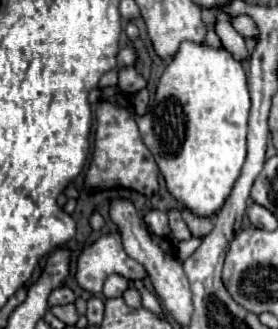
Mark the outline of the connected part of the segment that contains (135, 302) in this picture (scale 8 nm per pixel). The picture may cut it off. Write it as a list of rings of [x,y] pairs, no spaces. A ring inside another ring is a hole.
[[[133,287],[129,288],[124,292],[123,298],[128,306],[134,309],[142,307],[142,300],[139,292]]]

